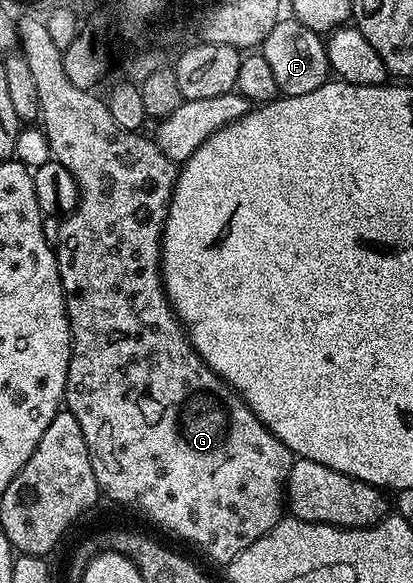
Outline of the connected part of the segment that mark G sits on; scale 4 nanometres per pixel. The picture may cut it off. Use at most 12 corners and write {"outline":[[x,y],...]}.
{"outline":[[19,19],[51,157],[66,409],[105,499],[221,564],[294,455],[164,294],[177,163]]}

